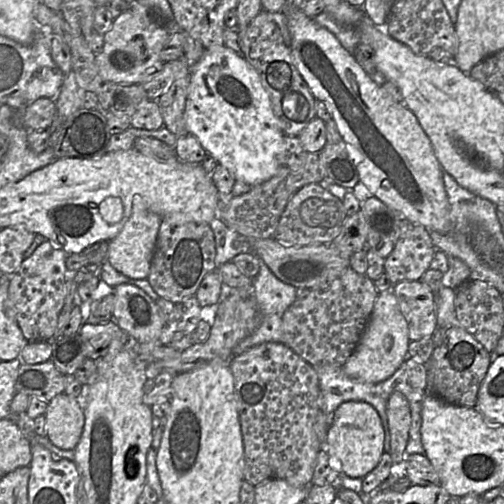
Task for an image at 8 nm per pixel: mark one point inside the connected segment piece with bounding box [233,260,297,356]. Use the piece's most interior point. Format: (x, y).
(273, 297)

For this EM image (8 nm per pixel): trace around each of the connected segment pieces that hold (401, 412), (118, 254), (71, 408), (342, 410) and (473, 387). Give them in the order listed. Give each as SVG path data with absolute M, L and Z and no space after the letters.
M394 391L386 406L388 428L390 432L390 453L392 462L404 460L404 450L408 442L411 424L411 412L408 400L399 391Z
M135 196L131 216L124 224L120 233L109 241L106 261L108 261L115 270L127 277L132 279L147 278L161 222L162 216L148 210L142 198Z
M64 392L51 399L45 412L47 438L56 447L74 450L83 431L84 412L81 399Z
M346 401L334 412L327 434L327 453L339 461L340 473L352 478L364 477L380 461L384 436L381 418L373 406L363 401Z
M452 325L443 332L441 344L434 349L430 359L423 364L427 370L425 392L435 394L450 404L474 407L477 403L479 387L491 361L492 353L489 353L460 325Z

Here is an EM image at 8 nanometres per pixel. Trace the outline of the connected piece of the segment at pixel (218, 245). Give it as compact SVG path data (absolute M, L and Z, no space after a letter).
M215 217L209 225L215 239L216 267L231 262L238 254L251 252L247 239L229 229L219 218Z

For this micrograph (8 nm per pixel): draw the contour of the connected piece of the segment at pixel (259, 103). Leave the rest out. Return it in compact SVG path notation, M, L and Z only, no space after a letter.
M224 44L205 49L200 60L190 68L184 119L187 133L196 137L206 152L237 181L255 186L272 178L285 165L285 135L273 113L260 75L243 55L237 54Z

